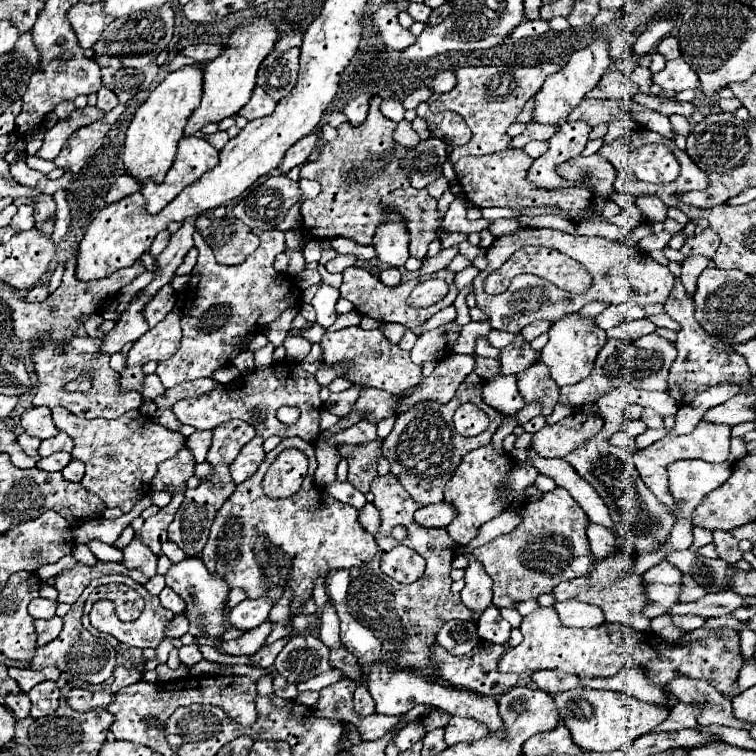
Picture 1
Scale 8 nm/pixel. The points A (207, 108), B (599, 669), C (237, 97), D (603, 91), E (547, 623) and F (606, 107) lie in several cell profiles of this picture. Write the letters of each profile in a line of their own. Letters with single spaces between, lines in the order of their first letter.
A C
B E
D
F

